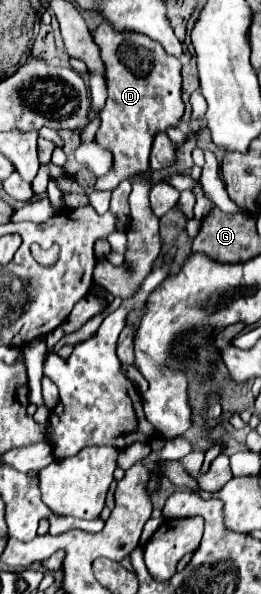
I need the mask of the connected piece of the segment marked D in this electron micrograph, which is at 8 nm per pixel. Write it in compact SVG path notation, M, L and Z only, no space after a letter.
M101 24L97 30L93 30L93 40L101 48L101 58L105 62L105 78L107 78L107 88L109 88L109 98L99 112L101 124L95 136L95 142L109 150L113 154L113 166L111 170L97 178L95 188L97 190L113 190L117 184L125 178L133 178L135 174L143 174L149 170L149 150L153 136L157 132L167 130L169 126L175 126L179 118L183 116L183 100L181 100L181 60L169 56L159 42L151 40L149 36L135 34L135 32L115 32L111 24Z

